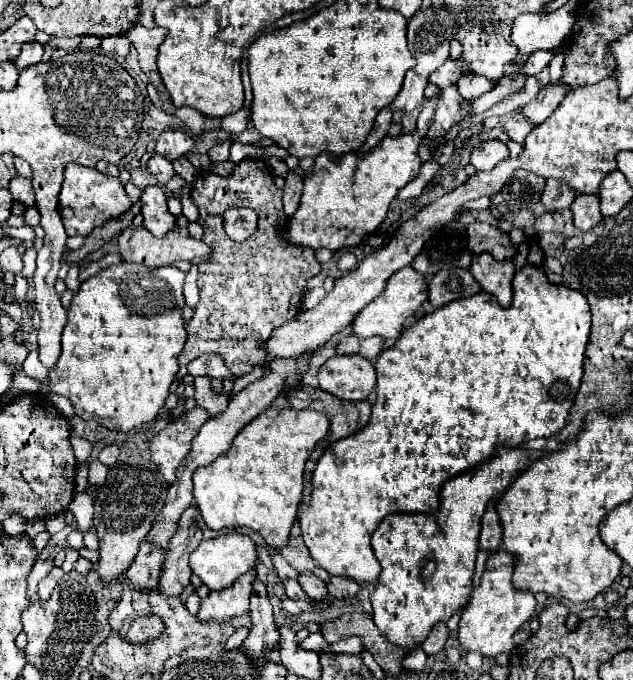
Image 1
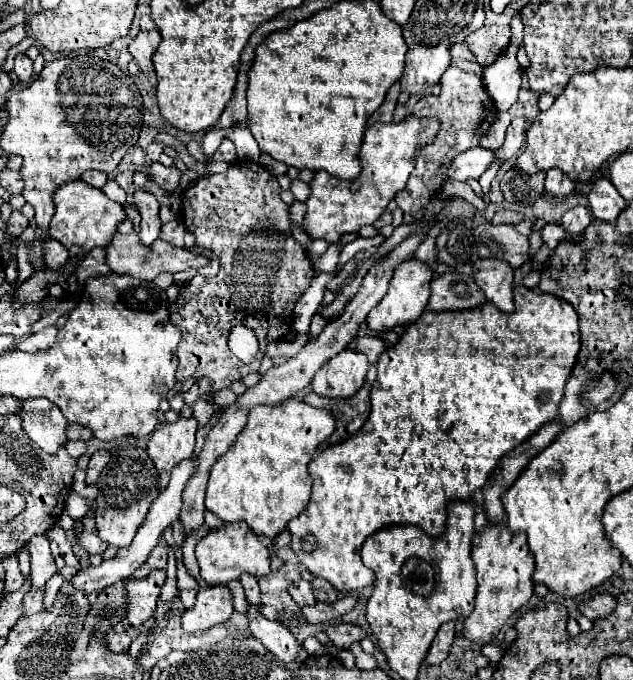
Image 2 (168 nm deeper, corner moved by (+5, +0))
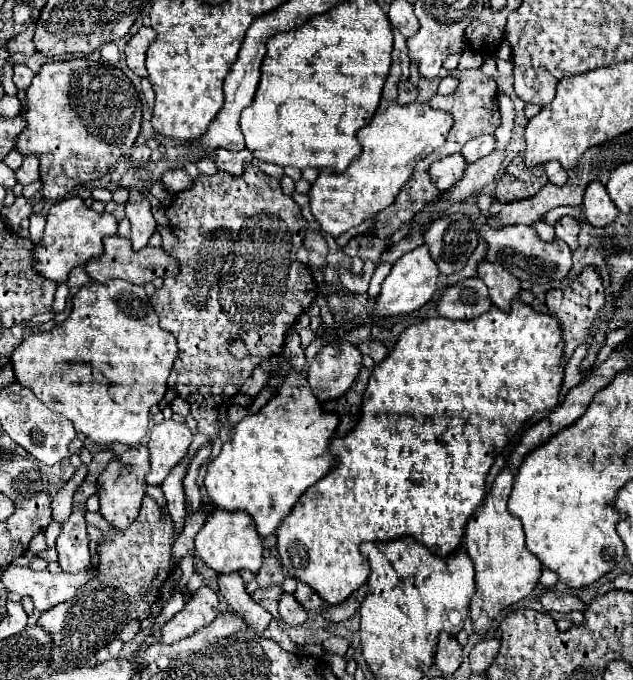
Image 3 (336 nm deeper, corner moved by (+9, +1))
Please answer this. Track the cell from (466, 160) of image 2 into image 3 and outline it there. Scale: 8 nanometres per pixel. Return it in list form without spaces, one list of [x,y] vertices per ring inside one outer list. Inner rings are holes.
[[[454,153],[450,157],[444,157],[436,163],[432,163],[428,173],[430,173],[432,183],[438,187],[438,191],[444,193],[446,189],[452,189],[462,179],[464,169],[466,169],[464,157],[460,153]]]

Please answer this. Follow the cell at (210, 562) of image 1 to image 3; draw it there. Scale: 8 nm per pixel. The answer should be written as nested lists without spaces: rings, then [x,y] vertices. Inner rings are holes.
[[[214,509],[206,521],[206,525],[196,535],[196,555],[214,571],[218,573],[232,573],[248,569],[258,573],[262,565],[262,541],[254,529],[254,521],[248,513],[234,511],[222,513],[222,509]]]

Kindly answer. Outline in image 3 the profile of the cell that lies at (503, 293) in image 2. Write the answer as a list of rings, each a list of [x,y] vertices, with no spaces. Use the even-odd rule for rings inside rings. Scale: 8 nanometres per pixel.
[[[480,261],[478,277],[486,283],[492,303],[498,309],[508,311],[512,299],[520,291],[520,281],[510,271],[506,271],[502,265],[490,263],[490,261]]]

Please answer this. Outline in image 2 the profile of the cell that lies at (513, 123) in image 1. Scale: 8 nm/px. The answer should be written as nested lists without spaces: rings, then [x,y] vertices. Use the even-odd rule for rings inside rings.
[[[502,112],[498,116],[498,120],[494,122],[494,126],[490,126],[490,130],[480,138],[480,146],[490,148],[490,150],[498,150],[502,146],[502,142],[504,142],[508,126],[510,126],[510,114]]]

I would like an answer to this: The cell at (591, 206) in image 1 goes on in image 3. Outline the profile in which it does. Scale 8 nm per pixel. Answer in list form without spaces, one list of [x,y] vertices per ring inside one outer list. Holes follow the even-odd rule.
[[[562,217],[562,219],[558,219],[558,223],[554,227],[556,227],[556,237],[562,239],[572,251],[576,251],[578,249],[578,233],[580,233],[578,221],[572,217]]]

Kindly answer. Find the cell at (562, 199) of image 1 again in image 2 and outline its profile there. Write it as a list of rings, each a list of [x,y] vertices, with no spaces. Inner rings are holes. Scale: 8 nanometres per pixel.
[[[548,170],[546,172],[546,182],[544,182],[544,192],[564,200],[572,194],[572,190],[576,188],[574,182],[570,182],[570,178],[566,178],[566,174],[562,174],[562,170]]]

